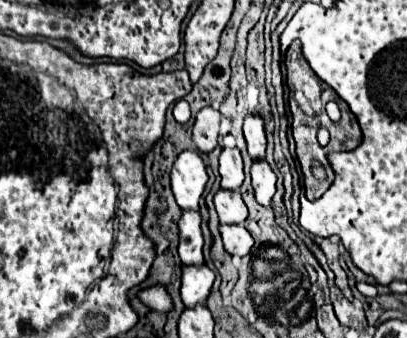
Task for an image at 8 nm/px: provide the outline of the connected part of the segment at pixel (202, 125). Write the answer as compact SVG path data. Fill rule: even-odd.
M213 106L203 108L195 116L193 124L193 142L201 152L211 152L217 146L217 136L219 136L219 120L221 114Z

